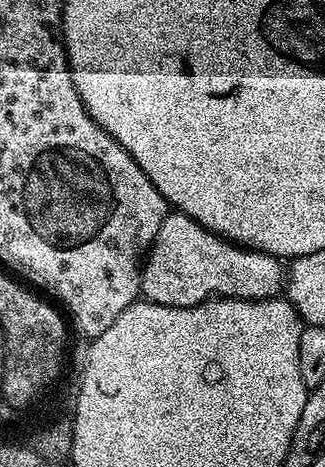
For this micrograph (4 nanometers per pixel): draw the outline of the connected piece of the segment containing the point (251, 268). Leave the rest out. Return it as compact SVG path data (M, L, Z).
M178 211L168 212L141 266L142 296L165 307L193 307L217 297L265 301L280 296L284 285L285 265L280 258L226 241Z

